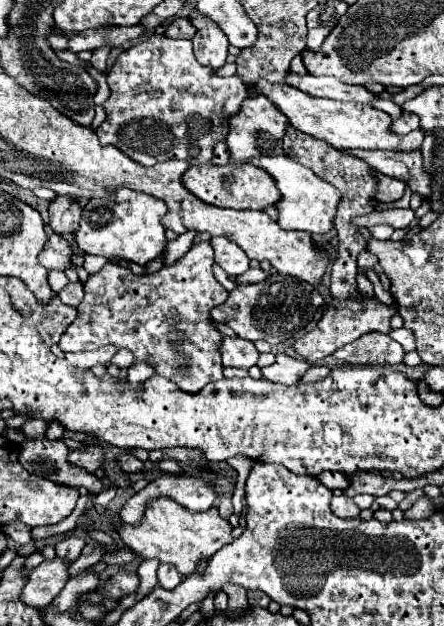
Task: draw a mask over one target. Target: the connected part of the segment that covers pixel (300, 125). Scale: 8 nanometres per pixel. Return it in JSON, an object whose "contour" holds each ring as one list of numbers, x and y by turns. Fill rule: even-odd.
{"contour":[[263,78,257,80,255,84,249,84,249,94,269,98,287,116,289,124,295,130,309,134,317,140,323,140,337,150,341,150,341,148,365,148,365,150,403,150,403,152,409,152,409,150,421,148,421,142,424,139,422,130,413,130,407,136,389,134,391,118,369,104,315,98,309,94,301,94,301,90,293,90,293,86,289,86,289,84,273,84,273,82,267,82]]}

